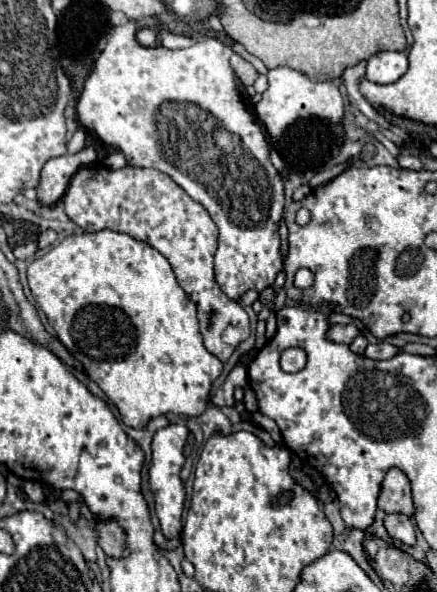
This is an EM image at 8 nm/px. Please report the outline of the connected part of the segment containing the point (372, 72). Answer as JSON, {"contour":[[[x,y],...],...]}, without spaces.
{"contour":[[[381,51],[367,61],[365,79],[379,83],[379,85],[387,85],[387,83],[397,81],[405,71],[407,71],[407,55],[405,53]]]}

